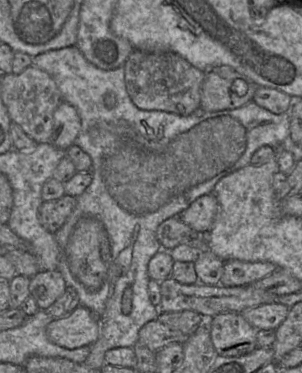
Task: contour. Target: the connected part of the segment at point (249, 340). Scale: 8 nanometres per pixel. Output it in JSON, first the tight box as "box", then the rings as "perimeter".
{"box":[206,312,258,357],"perimeter":[[[239,312],[220,313],[206,323],[218,355],[238,357],[258,348],[258,329],[247,322]]]}

